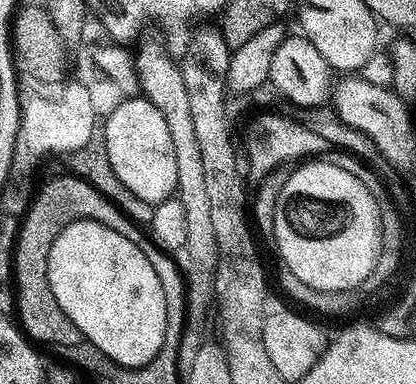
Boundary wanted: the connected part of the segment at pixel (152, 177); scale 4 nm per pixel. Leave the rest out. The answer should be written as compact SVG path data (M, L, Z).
M124 100L117 110L116 116L108 120L112 128L120 128L116 136L103 137L106 150L110 154L110 166L114 166L114 174L122 178L122 183L138 198L150 202L153 206L162 203L164 200L173 199L177 195L176 183L182 180L182 173L178 168L178 162L175 158L174 142L167 134L161 136L128 136L124 128L156 128L166 129L166 118L147 102L140 102L137 108L132 108L128 100Z

